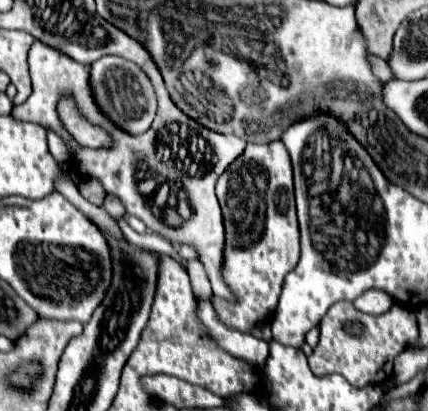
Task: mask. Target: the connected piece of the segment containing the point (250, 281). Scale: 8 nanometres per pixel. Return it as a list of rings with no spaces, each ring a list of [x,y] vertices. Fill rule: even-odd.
[[[283,142],[269,144],[247,144],[245,152],[221,174],[217,182],[217,198],[225,218],[225,262],[223,262],[223,278],[227,286],[235,294],[235,302],[227,302],[223,298],[213,296],[211,302],[229,328],[251,332],[251,328],[259,322],[269,322],[279,302],[281,284],[287,272],[291,272],[299,262],[299,226],[295,214],[295,196],[293,196],[293,172],[291,158]]]

